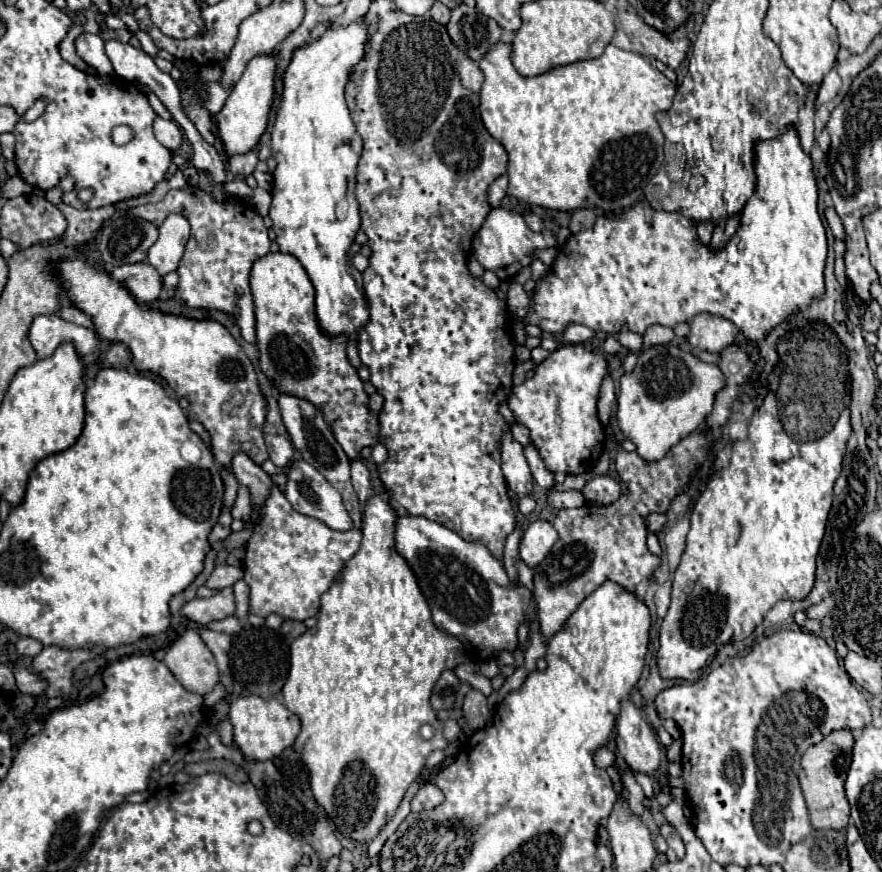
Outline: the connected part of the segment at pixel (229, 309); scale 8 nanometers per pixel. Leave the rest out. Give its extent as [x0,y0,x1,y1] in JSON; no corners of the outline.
[130,189,270,343]

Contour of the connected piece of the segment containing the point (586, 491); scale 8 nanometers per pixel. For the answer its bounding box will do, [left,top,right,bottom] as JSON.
[582,475,620,505]

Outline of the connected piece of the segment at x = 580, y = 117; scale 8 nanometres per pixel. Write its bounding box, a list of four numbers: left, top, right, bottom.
[478,41,674,211]

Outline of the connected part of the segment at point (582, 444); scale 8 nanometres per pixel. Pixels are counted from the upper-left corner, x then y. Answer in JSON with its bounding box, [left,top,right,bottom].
[508,345,608,475]

